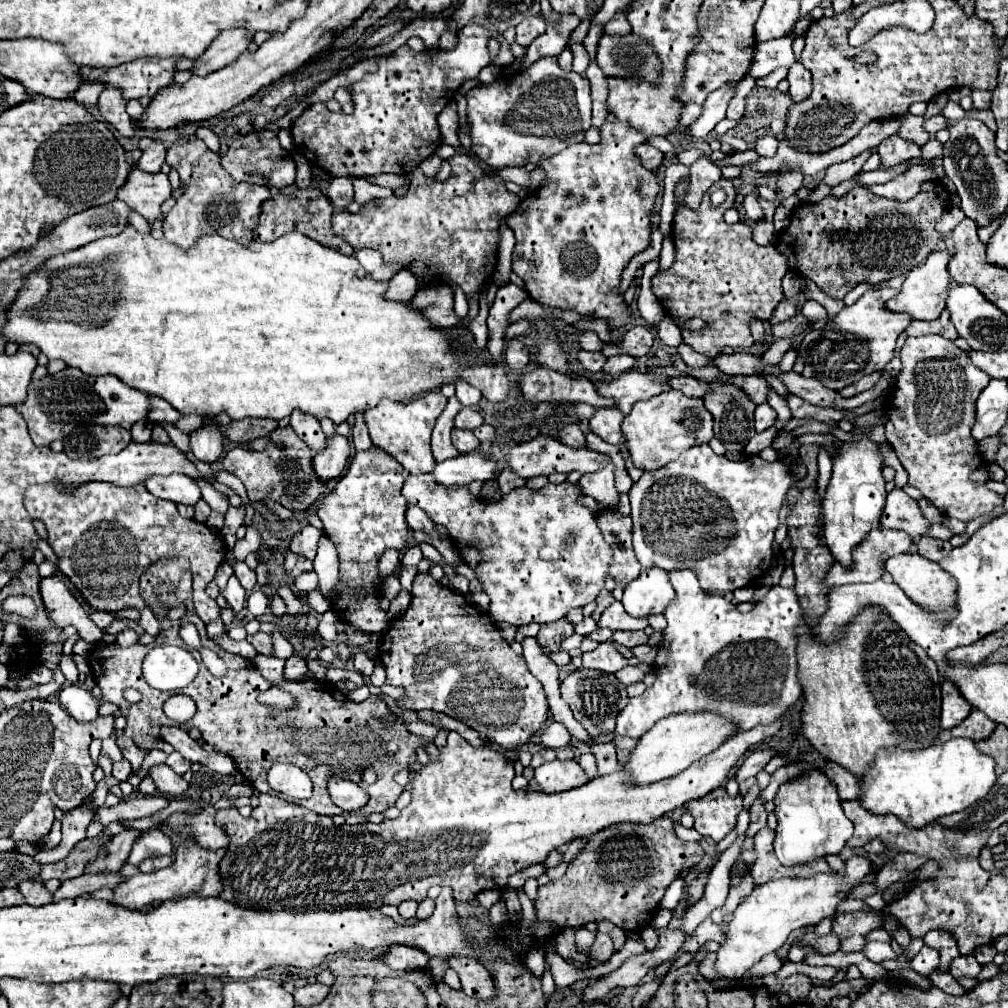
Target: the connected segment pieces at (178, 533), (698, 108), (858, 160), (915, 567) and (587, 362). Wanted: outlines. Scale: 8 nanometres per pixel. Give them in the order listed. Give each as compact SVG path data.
M86 483L86 487L78 487L78 491L70 491L70 493L54 489L54 485L34 485L24 495L24 507L32 515L32 519L38 519L46 525L48 543L58 555L58 571L62 571L66 577L72 579L76 589L86 597L86 601L94 609L116 613L126 607L138 607L142 613L140 625L144 627L144 631L150 635L158 635L162 629L160 619L142 599L138 581L152 563L158 563L162 559L172 559L172 557L186 557L192 567L192 589L196 615L204 623L220 617L220 607L216 605L214 599L206 595L206 585L214 579L218 565L224 561L226 547L224 547L222 535L218 531L212 531L204 523L180 517L174 503L154 497L144 485L114 487L108 483Z
M686 103L686 107L682 109L682 119L680 119L680 125L688 127L692 125L698 117L702 115L702 105L696 105L696 103Z
M864 151L862 155L858 155L858 157L850 159L850 161L846 161L846 163L838 163L838 165L828 167L828 169L826 169L826 175L824 175L824 179L822 179L822 183L826 183L826 185L838 185L838 183L850 179L854 173L862 171L862 165L864 165L866 159L870 157L870 153L872 153L872 151Z
M900 553L886 561L886 571L906 591L910 599L924 607L932 607L936 615L950 615L954 603L954 579L938 567L938 563L920 557L918 553Z
M582 351L582 353L578 355L578 359L580 359L580 363L584 365L584 369L588 369L588 371L600 371L600 369L604 367L604 363L608 361L602 351L596 351L596 353Z

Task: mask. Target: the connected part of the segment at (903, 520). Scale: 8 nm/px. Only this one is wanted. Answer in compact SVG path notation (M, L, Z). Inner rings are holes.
M894 487L886 499L882 527L894 529L894 531L904 531L914 541L918 541L924 535L928 523L926 523L926 519L922 519L918 503L912 497L908 497L904 489Z

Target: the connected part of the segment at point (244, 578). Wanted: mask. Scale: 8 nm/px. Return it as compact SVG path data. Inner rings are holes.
M238 559L232 561L232 567L234 567L234 575L238 577L240 585L242 585L246 591L252 591L254 585L256 585L256 573L254 573L244 561L238 561Z

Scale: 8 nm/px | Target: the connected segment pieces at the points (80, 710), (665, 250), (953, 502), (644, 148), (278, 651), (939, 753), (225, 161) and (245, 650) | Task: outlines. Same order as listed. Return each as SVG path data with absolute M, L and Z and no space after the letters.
M66 685L66 687L62 687L58 697L60 697L60 705L76 721L88 723L88 721L98 719L98 703L88 689L76 687L76 685Z
M665 237L662 243L662 249L660 251L660 265L659 270L666 270L672 265L675 259L675 249L672 239Z
M922 335L922 337L908 337L902 351L902 369L894 383L892 393L892 405L886 421L886 439L896 451L902 467L908 471L908 483L932 503L936 505L942 515L954 517L960 521L976 519L984 513L990 513L992 509L1004 504L1004 499L996 495L984 483L988 481L988 471L984 469L984 463L978 455L976 439L970 435L970 429L976 419L976 399L982 393L982 389L988 385L990 377L974 367L966 355L966 351L954 347L950 339L944 339L940 335Z
M642 143L642 145L636 149L636 155L640 157L642 165L644 165L646 169L650 169L650 171L656 171L656 167L660 167L662 161L664 161L664 153L662 153L660 149L656 149L654 145L650 145L650 143Z
M274 625L272 632L272 653L274 653L274 657L288 659L292 655L292 651L294 651L292 643L282 635L280 626Z
M950 739L944 745L930 745L928 749L920 751L902 751L898 747L890 747L882 749L876 755L876 761L870 767L868 775L862 777L862 793L858 801L872 813L892 813L908 827L922 829L942 815L964 811L966 807L984 799L996 785L996 779L998 775L994 773L994 759L978 751L972 739Z
M270 129L254 131L244 137L238 137L230 143L228 153L222 157L222 167L236 179L236 181L248 181L258 183L266 187L288 187L294 185L296 177L296 163L288 151L284 151L278 143L278 137Z
M224 635L220 639L220 647L226 649L226 651L230 651L230 653L236 653L236 655L240 655L244 659L250 659L250 661L258 655L256 649L254 649L254 645L250 645L248 641L232 641L232 639L228 639L228 635Z

